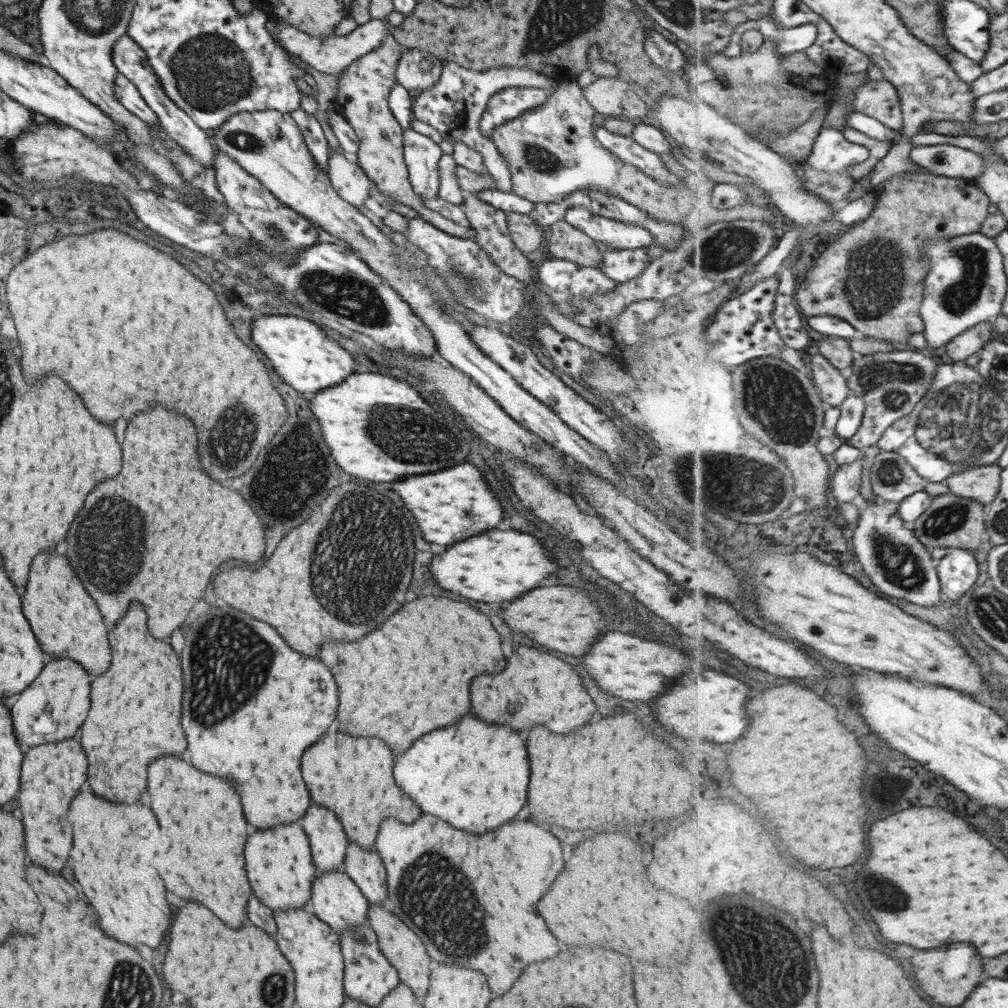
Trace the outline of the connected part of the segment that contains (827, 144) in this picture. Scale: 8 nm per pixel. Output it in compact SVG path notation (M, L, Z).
M824 125L808 162L823 172L849 172L853 164L861 164L868 158L869 149L865 145L849 142L843 131Z

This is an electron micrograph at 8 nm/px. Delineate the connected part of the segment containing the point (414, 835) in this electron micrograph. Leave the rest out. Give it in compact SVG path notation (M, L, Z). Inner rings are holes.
M421 814L411 826L403 826L389 816L385 822L381 822L377 836L375 850L386 874L391 912L403 920L405 926L411 926L411 932L425 944L431 960L461 968L467 968L469 964L469 968L487 978L493 994L505 994L527 964L553 958L559 952L557 940L549 934L535 908L537 900L549 890L563 866L559 842L549 832L531 822L507 822L491 834L469 836L453 830L433 816ZM443 870L449 870L453 876L433 876L435 872L441 874Z

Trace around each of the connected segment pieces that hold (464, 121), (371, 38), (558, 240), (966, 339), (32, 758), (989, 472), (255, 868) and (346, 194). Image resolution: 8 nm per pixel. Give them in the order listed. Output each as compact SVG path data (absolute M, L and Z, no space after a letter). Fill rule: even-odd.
M450 60L442 65L437 82L420 91L419 96L413 102L412 116L421 122L425 122L434 128L443 140L451 144L460 142L473 151L478 152L483 159L483 166L487 173L495 181L495 189L503 193L511 192L510 166L500 155L495 143L491 141L490 135L481 134L478 122L489 100L495 92L507 87L529 87L545 89L548 92L557 88L557 82L551 76L534 70L521 69L516 67L489 68L487 70L471 70L463 68Z
M278 16L271 18L270 21L277 22L277 38L283 48L300 58L307 66L311 66L313 70L323 72L323 74L340 73L353 60L367 51L373 50L386 37L387 33L392 33L394 30L386 23L386 19L373 18L362 25L357 25L346 36L312 37L290 24L285 24Z
M564 219L549 226L549 232L549 245L542 249L547 256L570 260L579 266L595 269L600 266L602 253L595 247L594 240L567 224Z
M983 322L973 328L963 332L963 334L953 339L943 350L943 355L952 362L964 361L981 351L988 343L987 340L993 336L992 322Z
M77 738L57 744L38 744L35 748L29 748L27 754L23 756L17 804L21 808L25 848L29 860L45 870L61 870L67 860L67 852L71 850L71 830L67 830L69 828L67 810L71 798L85 782L85 774L87 762Z
M997 464L973 467L967 472L953 473L946 480L951 493L977 502L991 504L1000 494L1001 473L1004 468Z
M285 824L261 834L247 836L245 842L245 870L253 894L271 910L302 908L311 896L317 870L312 863L310 846L299 824Z
M328 147L327 177L333 191L351 206L363 204L372 183L357 163L348 162L342 151L331 151Z

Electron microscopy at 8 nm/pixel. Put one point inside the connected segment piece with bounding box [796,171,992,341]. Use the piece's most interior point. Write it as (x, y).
(872, 276)

